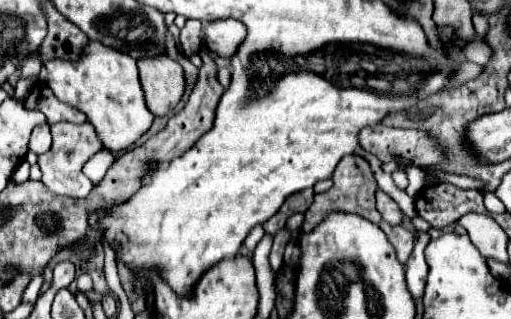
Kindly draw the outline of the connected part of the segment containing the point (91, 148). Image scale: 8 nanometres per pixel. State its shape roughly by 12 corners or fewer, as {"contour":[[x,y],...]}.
{"contour":[[59,122],[39,156],[41,182],[87,198],[93,182],[81,166],[103,144],[95,128]]}

